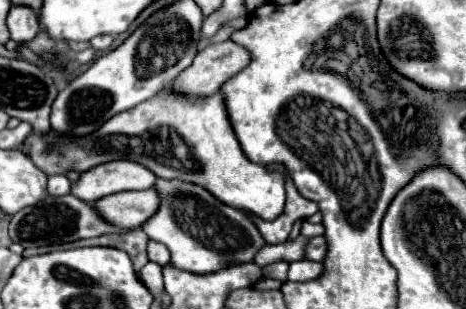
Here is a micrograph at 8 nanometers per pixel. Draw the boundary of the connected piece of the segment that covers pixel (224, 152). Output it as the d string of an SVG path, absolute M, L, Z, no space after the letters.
M167 83L155 97L111 117L101 127L101 131L95 131L95 135L87 139L67 139L65 135L55 135L53 131L49 131L47 135L31 133L25 143L29 145L29 159L47 175L65 175L67 171L83 173L99 163L115 159L135 159L161 179L181 179L187 183L195 183L207 189L221 203L245 213L253 213L263 221L277 219L285 207L285 177L279 171L269 171L267 167L255 165L245 157L231 127L223 93L215 93L209 97L187 97L183 93L177 93L173 89L173 83Z

